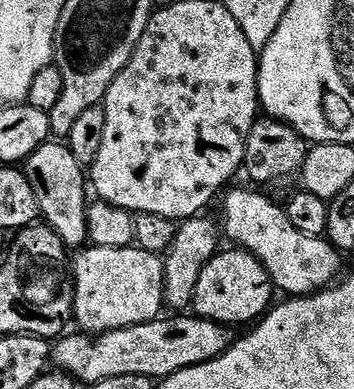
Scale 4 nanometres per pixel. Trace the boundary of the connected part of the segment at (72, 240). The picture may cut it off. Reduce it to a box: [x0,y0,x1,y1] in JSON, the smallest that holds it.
[24,140,90,247]

